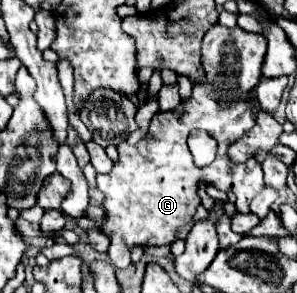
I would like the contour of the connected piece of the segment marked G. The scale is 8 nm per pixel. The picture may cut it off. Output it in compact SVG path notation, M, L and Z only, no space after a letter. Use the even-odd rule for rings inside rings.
M214 25L202 41L202 67L206 77L194 83L192 95L170 111L158 111L150 121L148 135L138 145L118 145L120 159L114 163L114 169L108 175L96 177L96 187L104 193L104 209L108 213L104 231L112 239L108 255L114 267L126 269L130 265L132 247L172 245L176 231L192 219L200 205L200 185L212 185L220 191L232 189L238 213L250 213L250 201L264 187L262 165L250 159L240 167L228 167L224 151L232 139L240 139L256 123L258 105L252 107L250 91L262 79L264 55L264 35L246 33L240 27L226 29ZM192 129L204 129L218 141L218 155L208 167L200 169L192 161L186 145Z

